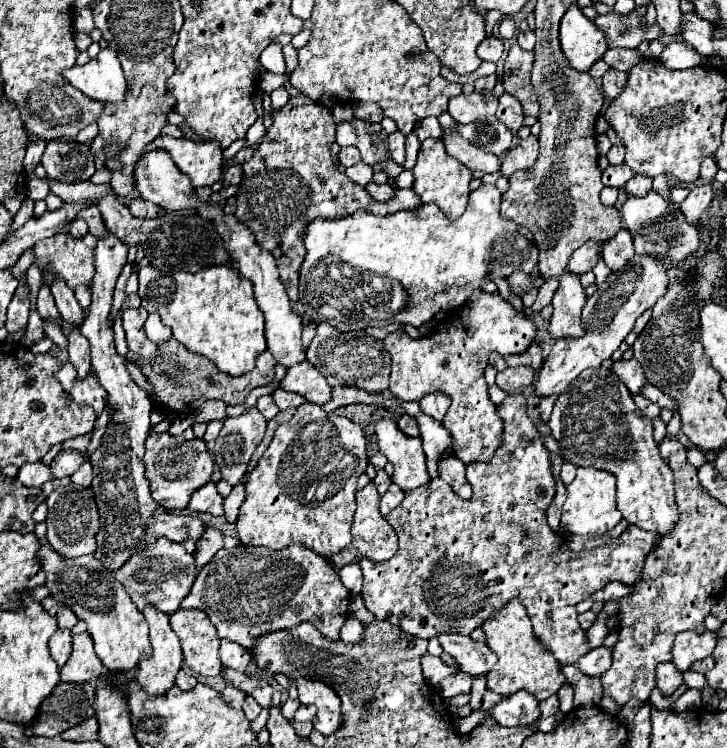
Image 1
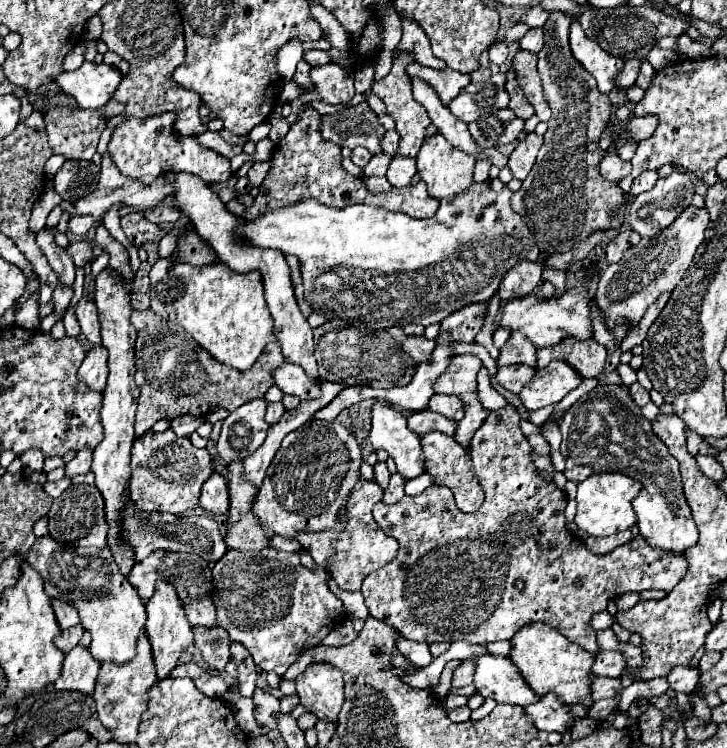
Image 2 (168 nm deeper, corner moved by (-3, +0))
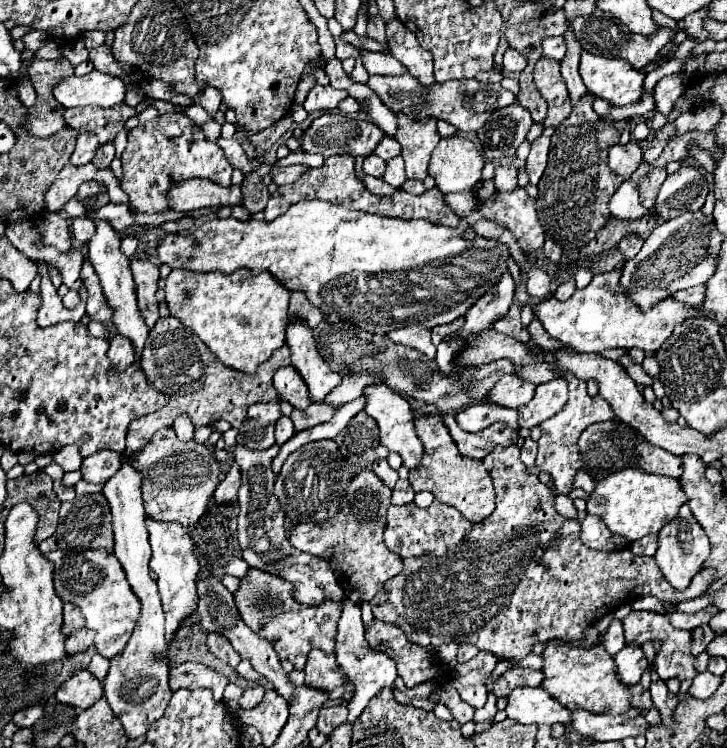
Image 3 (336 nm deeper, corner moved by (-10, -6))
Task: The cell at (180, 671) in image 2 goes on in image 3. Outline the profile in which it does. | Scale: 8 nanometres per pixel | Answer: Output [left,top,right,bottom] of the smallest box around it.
[170,662,227,701]

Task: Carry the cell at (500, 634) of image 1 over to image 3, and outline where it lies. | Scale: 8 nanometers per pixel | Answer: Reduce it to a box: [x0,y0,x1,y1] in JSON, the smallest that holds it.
[542,638,630,714]

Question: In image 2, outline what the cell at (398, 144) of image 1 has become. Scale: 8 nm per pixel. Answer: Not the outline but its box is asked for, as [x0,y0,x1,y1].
[381,130,399,156]

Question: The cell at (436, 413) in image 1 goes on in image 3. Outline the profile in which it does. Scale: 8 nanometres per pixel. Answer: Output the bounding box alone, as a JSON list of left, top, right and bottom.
[454,404,518,432]

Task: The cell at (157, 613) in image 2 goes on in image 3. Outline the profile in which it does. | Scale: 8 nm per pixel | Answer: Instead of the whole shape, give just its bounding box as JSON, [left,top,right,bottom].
[146,518,200,644]

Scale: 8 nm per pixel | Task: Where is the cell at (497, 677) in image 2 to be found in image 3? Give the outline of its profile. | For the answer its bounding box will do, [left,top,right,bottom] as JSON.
[504,686,570,728]

